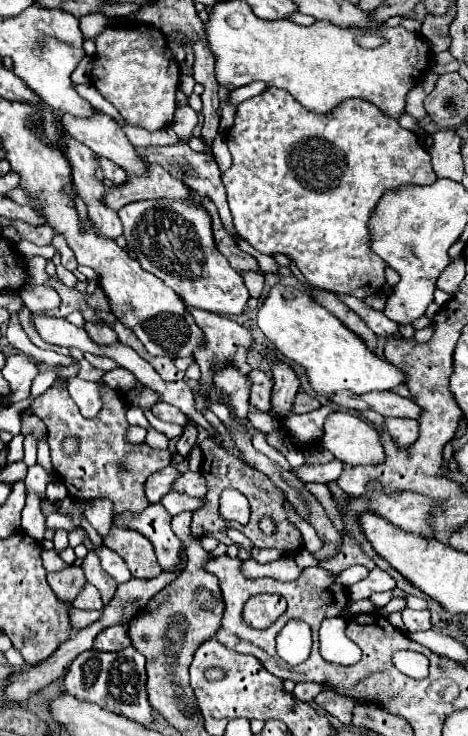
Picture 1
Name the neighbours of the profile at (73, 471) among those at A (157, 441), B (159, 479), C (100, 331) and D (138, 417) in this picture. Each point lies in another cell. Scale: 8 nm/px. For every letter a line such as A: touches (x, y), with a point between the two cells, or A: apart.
A: touches (154, 447)
B: touches (146, 478)
C: apart
D: touches (126, 417)

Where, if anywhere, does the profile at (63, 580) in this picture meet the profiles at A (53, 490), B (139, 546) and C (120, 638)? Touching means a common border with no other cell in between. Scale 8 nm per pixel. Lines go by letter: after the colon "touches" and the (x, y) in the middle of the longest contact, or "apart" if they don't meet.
A: apart
B: apart
C: apart

